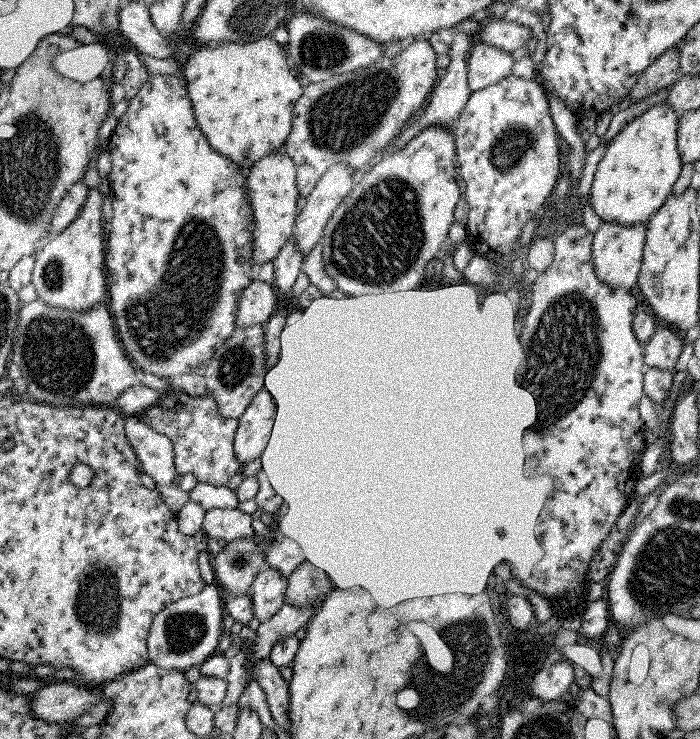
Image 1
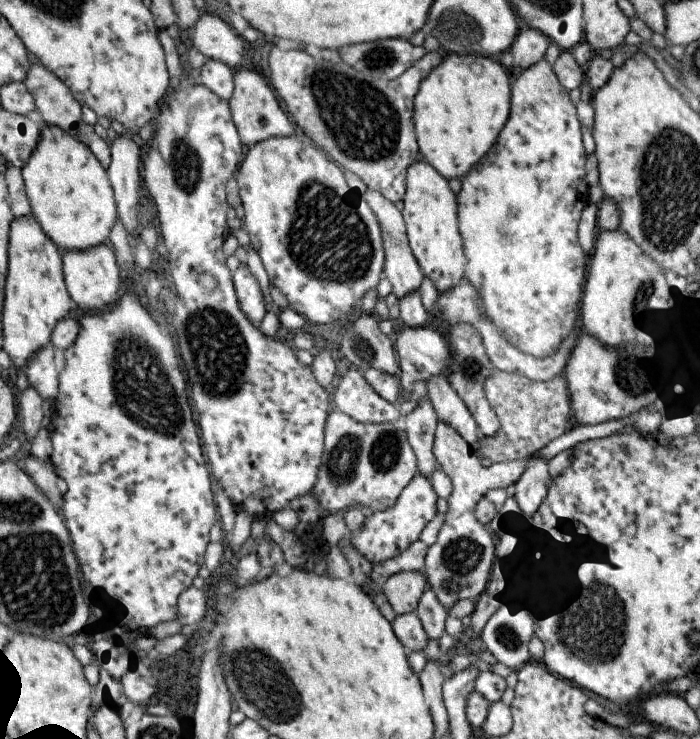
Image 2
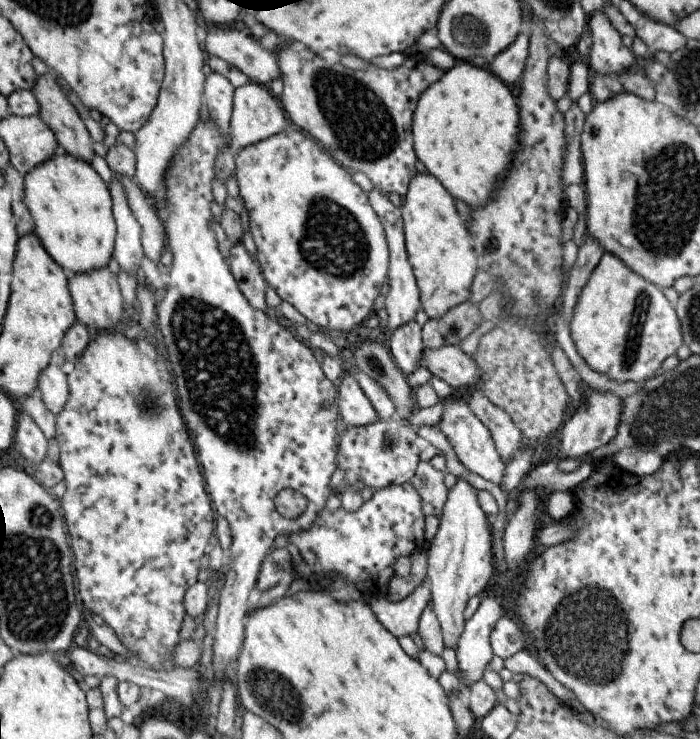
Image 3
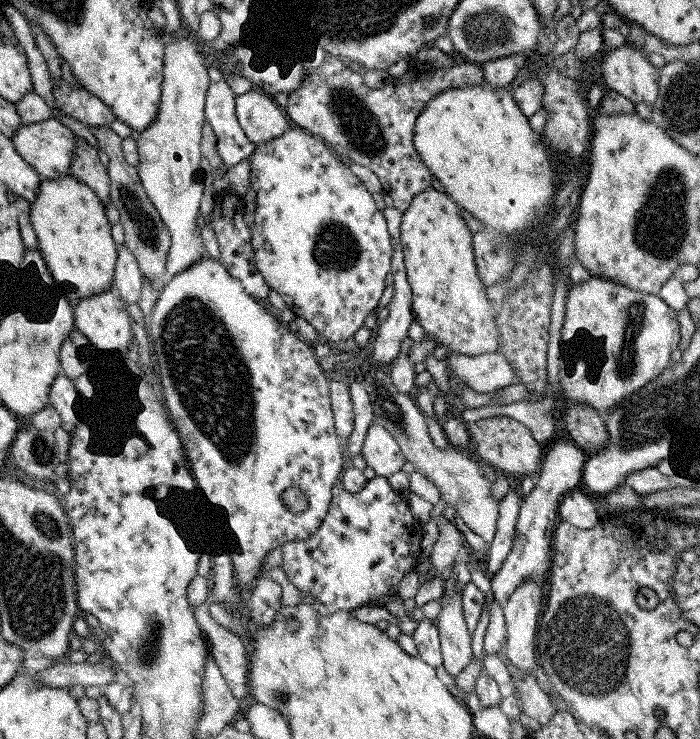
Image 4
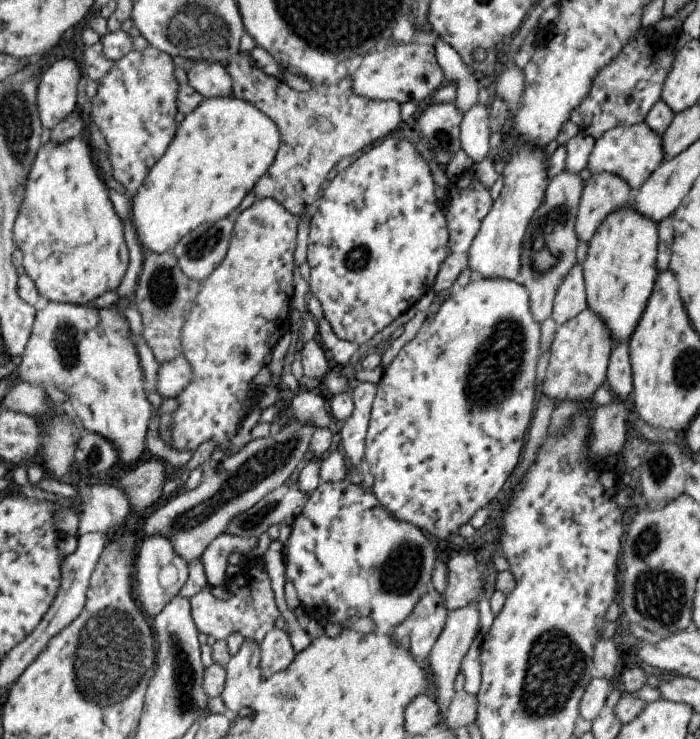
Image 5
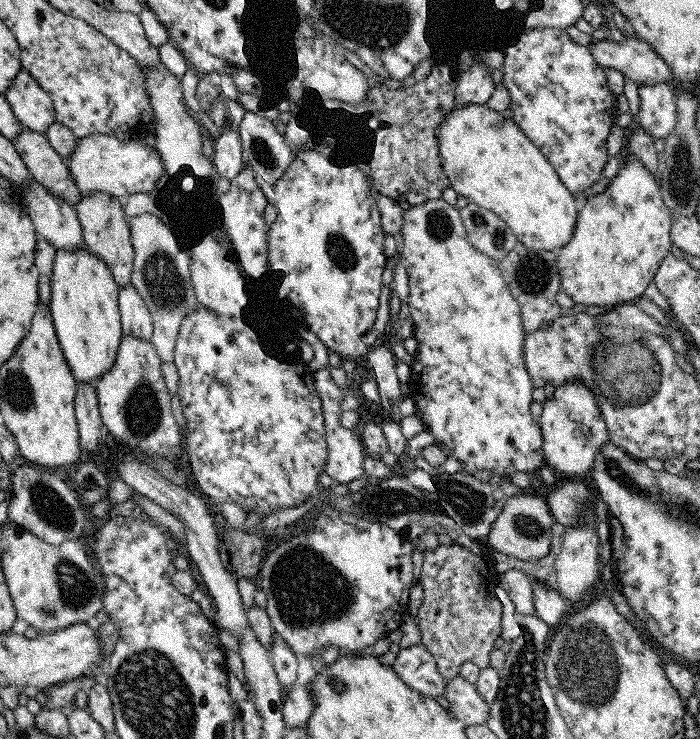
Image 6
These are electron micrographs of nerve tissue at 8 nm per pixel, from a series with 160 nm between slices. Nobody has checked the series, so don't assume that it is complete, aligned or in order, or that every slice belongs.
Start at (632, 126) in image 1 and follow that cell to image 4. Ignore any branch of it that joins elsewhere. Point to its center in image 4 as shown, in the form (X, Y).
(72, 225)

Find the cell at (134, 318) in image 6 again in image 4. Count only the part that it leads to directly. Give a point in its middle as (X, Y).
(128, 283)

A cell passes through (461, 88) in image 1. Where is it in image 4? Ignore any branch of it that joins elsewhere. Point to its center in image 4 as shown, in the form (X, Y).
(260, 119)

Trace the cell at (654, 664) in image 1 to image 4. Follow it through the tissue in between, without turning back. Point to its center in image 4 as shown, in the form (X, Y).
(44, 726)

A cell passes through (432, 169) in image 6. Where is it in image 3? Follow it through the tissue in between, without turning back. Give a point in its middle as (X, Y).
(364, 118)

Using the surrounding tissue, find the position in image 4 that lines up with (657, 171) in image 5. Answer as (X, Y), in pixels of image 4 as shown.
(42, 171)

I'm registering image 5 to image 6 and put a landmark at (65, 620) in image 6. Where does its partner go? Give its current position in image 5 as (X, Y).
(639, 611)

